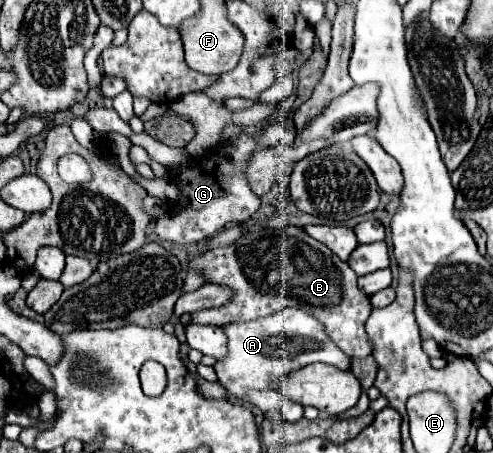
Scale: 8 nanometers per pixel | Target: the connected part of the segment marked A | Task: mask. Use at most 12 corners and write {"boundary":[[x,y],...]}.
{"boundary":[[297,307],[227,323],[213,369],[241,403],[309,363],[349,369],[323,325]]}

